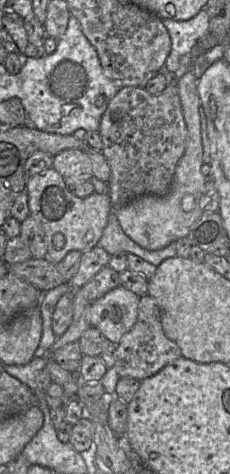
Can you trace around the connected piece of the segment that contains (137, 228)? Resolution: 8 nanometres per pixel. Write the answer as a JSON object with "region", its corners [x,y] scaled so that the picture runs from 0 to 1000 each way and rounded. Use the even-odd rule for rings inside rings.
{"region":[[[822,146],[765,169],[813,266],[813,306],[770,344],[735,405],[717,411],[613,411],[522,441],[500,441],[535,487],[613,521],[652,530],[696,527],[757,508],[813,500],[909,424],[896,384],[874,365],[883,308],[865,236],[874,211],[861,196],[870,165],[874,160],[857,162],[835,146]]]}

